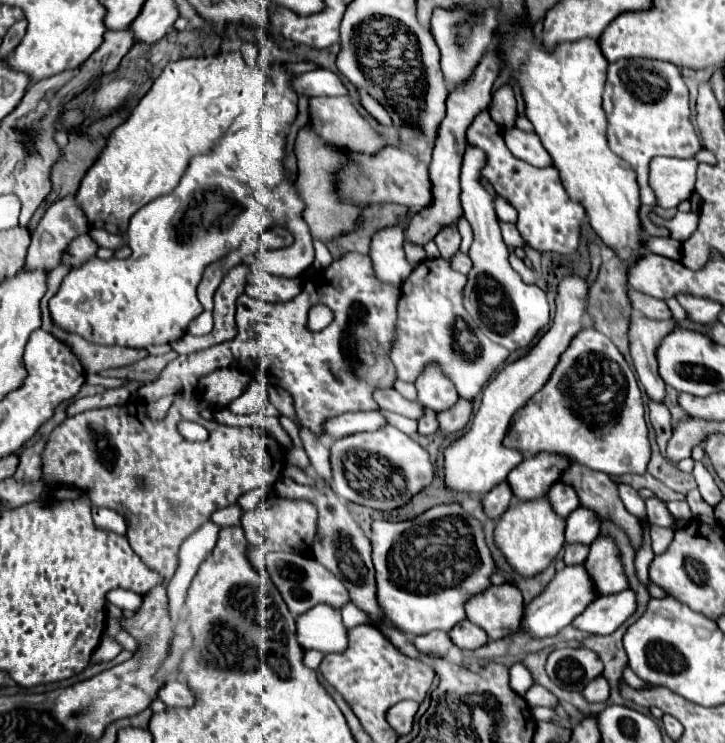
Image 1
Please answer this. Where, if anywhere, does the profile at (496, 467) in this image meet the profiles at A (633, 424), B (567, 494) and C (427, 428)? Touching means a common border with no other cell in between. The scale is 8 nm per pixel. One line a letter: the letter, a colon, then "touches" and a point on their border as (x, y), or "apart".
A: touches (534, 394)
B: apart
C: apart

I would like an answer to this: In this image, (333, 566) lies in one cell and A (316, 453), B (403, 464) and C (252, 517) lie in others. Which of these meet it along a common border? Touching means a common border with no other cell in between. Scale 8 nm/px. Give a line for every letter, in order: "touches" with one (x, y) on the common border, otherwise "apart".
A: touches (324, 481)
B: touches (337, 495)
C: touches (317, 515)

